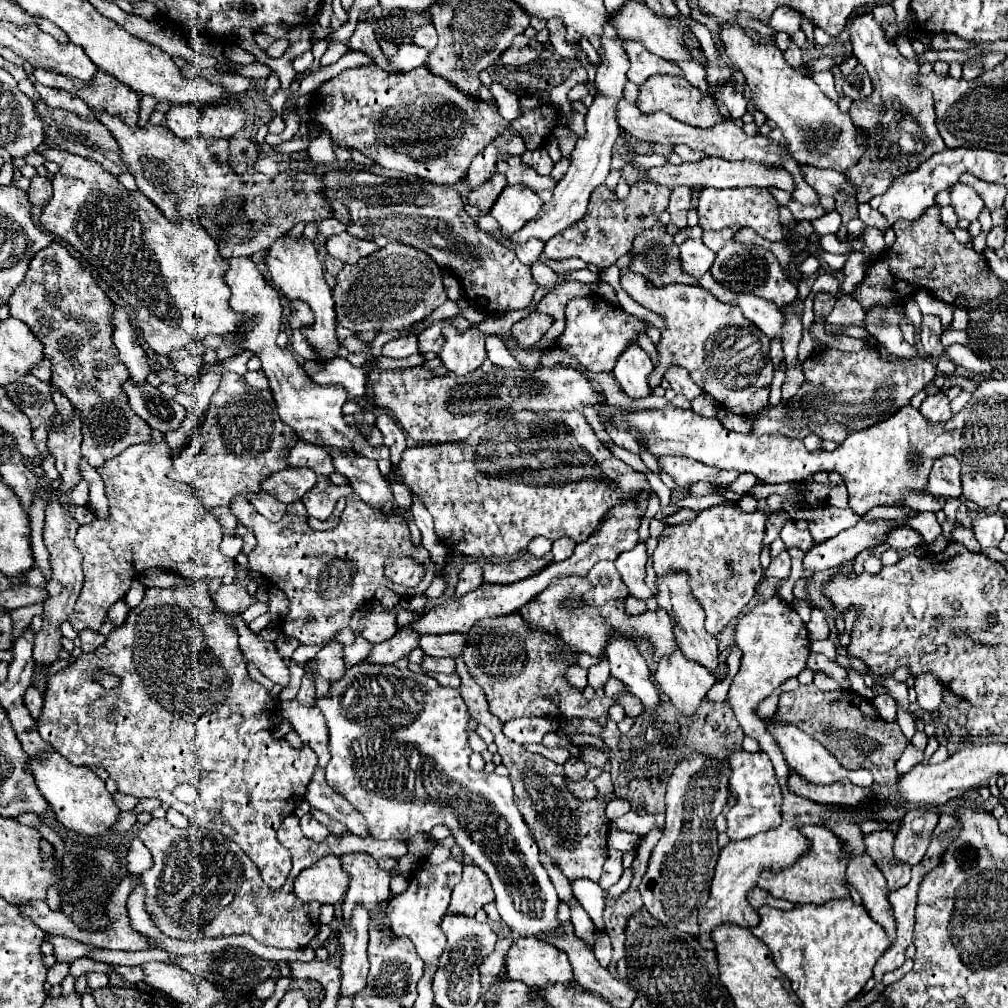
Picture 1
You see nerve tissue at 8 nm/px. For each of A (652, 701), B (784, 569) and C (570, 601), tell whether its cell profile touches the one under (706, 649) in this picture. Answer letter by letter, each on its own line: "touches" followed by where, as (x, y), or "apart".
A: apart
B: apart
C: touches (672, 626)

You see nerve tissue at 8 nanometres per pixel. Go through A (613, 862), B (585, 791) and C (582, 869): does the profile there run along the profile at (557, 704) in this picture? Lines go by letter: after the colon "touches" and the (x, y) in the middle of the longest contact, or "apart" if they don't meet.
A: apart
B: apart
C: touches (482, 690)

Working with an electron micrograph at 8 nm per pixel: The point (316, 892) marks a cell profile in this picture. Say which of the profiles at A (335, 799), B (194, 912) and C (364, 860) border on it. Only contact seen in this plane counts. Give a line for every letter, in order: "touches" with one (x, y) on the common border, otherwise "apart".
A: apart
B: touches (301, 872)
C: touches (349, 879)

